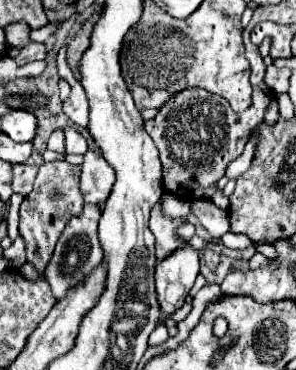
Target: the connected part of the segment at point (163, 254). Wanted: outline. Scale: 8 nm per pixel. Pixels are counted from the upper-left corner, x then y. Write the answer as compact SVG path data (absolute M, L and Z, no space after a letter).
M154 209L150 217L150 231L156 237L156 257L158 261L166 259L172 251L186 247L188 241L178 235L178 229L186 223L186 219L164 219L164 215Z

